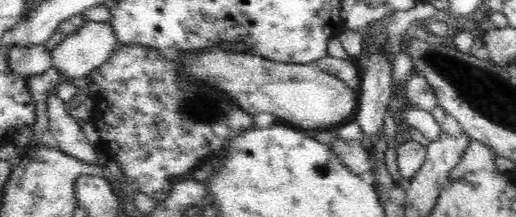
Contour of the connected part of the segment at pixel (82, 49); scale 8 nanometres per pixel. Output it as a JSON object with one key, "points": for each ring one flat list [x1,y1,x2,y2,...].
{"points":[[88,22,82,25,72,36,66,36,54,48,52,64,64,78,89,78,89,74,102,66,116,51,118,38,109,22]]}

